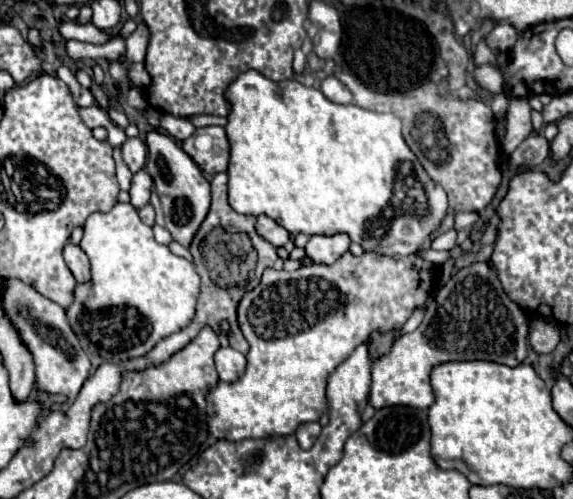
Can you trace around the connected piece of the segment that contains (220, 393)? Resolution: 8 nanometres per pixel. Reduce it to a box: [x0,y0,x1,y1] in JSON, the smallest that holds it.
[207,252,437,440]

